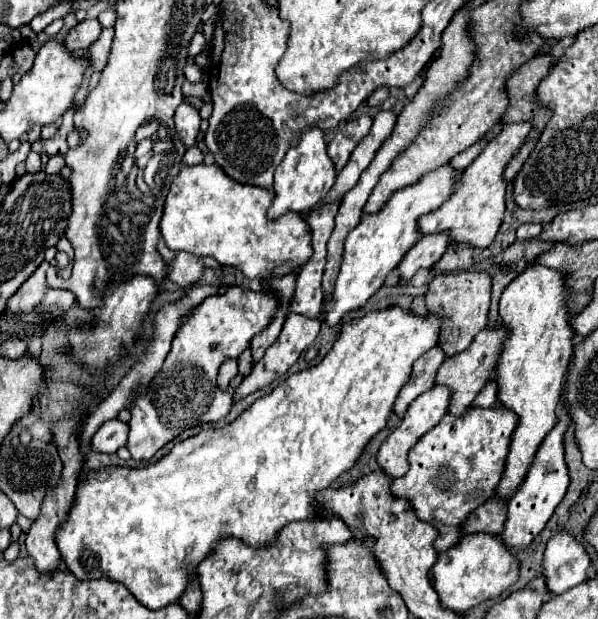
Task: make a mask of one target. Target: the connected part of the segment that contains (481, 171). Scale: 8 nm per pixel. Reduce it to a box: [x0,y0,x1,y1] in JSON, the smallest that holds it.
[418,122,532,248]

